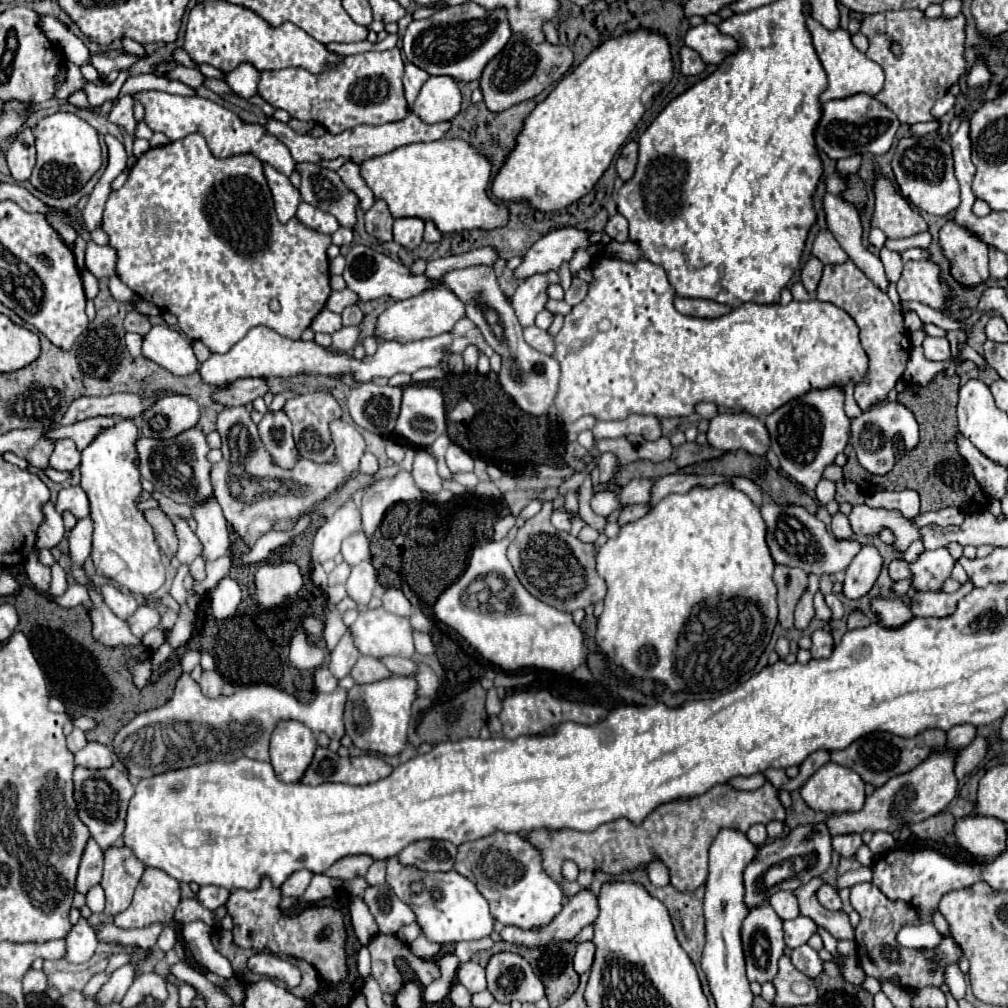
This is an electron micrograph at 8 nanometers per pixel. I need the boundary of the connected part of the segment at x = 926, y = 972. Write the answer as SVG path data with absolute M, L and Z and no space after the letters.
M858 883L850 889L852 907L860 913L860 923L856 927L856 953L860 967L868 977L876 977L878 981L890 981L910 993L916 993L922 987L942 987L944 971L936 965L926 963L926 953L898 947L896 933L902 925L910 925L910 921L918 921L918 915L912 905L906 901L890 901L874 883Z

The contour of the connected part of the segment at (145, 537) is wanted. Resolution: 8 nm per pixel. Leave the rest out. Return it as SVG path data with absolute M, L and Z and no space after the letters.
M122 419L116 421L116 425L112 429L102 431L84 451L82 451L82 463L80 463L80 471L82 471L82 489L90 499L90 519L94 523L94 535L92 535L92 561L96 565L96 571L100 575L112 577L110 573L114 569L110 569L108 565L104 565L106 557L116 557L118 559L118 583L126 589L130 589L130 593L134 595L150 595L154 591L160 589L160 585L164 583L164 565L160 559L160 549L156 545L152 527L146 523L144 515L136 509L136 497L140 495L142 487L140 487L140 471L134 463L136 459L136 443L138 439L138 429L134 425L132 419Z

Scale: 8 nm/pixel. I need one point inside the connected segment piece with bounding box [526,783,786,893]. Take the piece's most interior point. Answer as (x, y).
(679, 832)

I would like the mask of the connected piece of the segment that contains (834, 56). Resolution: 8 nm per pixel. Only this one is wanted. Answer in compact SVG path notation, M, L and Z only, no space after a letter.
M806 19L808 23L808 29L812 33L812 39L814 39L814 47L816 47L816 53L822 61L822 67L828 75L828 89L822 93L822 103L826 101L832 101L832 99L846 99L846 97L852 97L856 93L868 93L868 95L878 95L884 87L884 73L882 73L882 67L874 61L870 61L864 53L860 53L852 41L850 41L850 33L844 31L844 29L836 29L836 31L828 31L824 29L818 21L814 19Z

